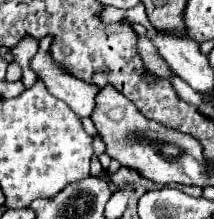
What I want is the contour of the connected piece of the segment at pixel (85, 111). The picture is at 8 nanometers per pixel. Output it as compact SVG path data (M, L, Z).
M44 36L40 40L40 50L32 58L30 66L38 74L38 78L48 86L50 94L58 100L66 102L74 114L80 118L90 118L96 110L96 96L100 88L96 84L84 82L72 74L66 74L54 66L54 60L48 56L48 48L52 44L52 36Z

